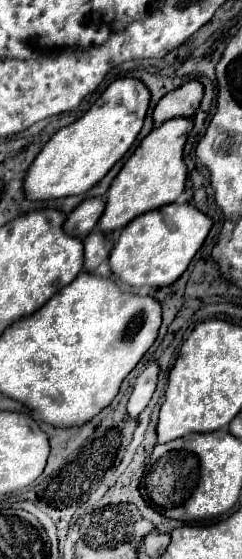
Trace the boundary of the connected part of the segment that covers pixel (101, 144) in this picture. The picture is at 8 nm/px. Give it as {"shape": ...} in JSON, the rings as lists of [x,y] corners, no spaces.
{"shape":[[[122,77],[108,85],[90,111],[72,125],[56,131],[42,147],[22,183],[28,201],[50,201],[90,191],[118,163],[136,141],[150,103],[150,91],[142,81]]]}

